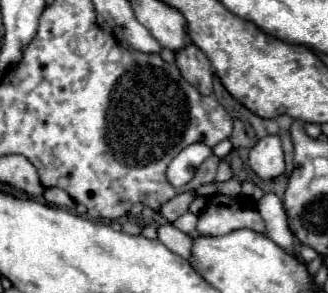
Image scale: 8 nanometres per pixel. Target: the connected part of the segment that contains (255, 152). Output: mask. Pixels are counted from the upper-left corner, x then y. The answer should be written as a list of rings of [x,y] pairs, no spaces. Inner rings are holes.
[[[277,134],[261,138],[251,150],[249,150],[249,166],[253,172],[263,178],[275,178],[285,172],[285,160],[283,160],[283,148]]]

